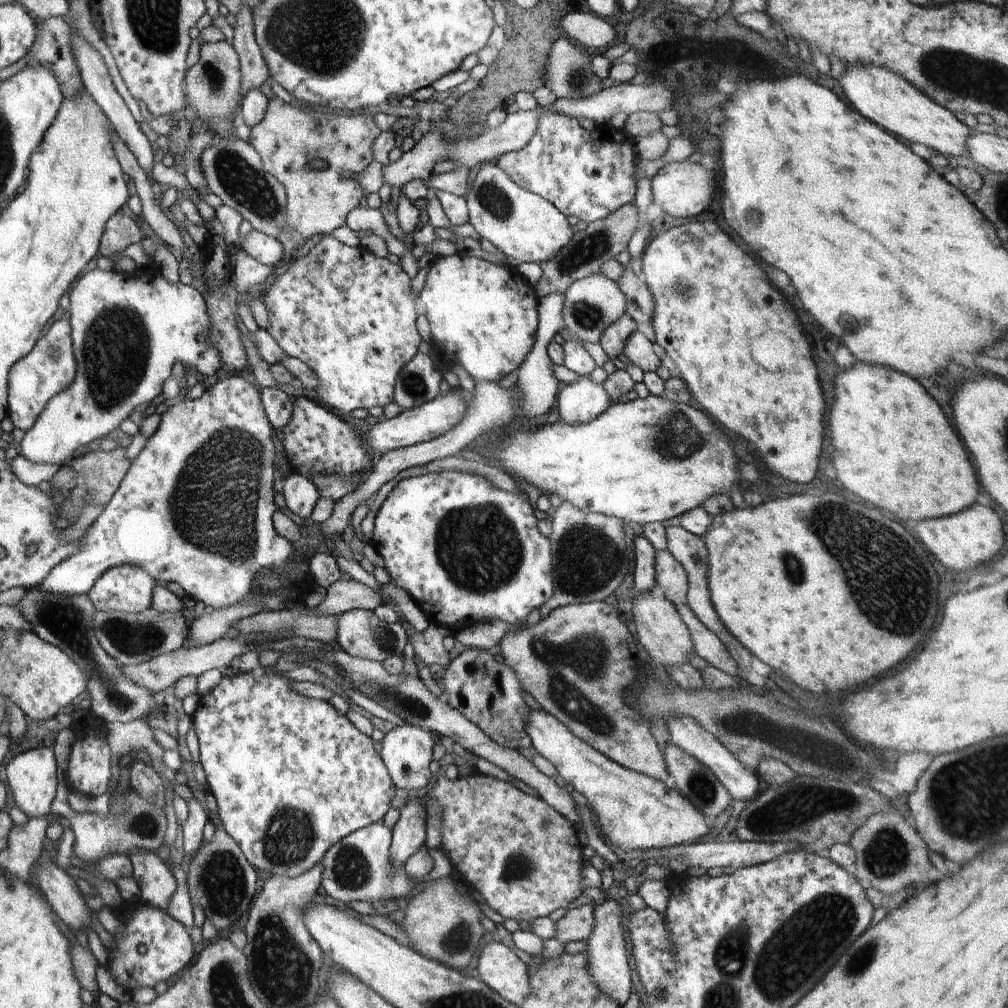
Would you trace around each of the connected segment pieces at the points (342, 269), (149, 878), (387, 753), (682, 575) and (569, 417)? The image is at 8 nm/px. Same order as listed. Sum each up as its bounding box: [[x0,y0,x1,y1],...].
[[262,235,422,413],[130,850,176,913],[379,723,439,794],[655,551,687,607],[555,377,610,424]]

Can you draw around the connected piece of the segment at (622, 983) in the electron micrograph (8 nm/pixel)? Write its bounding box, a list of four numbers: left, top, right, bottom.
[585,899,632,1004]

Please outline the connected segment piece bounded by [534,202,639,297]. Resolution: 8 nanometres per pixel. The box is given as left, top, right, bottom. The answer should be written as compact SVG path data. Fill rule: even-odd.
M634 202L624 204L608 214L606 218L588 223L584 230L574 229L570 242L558 250L550 260L542 262L542 278L534 283L537 296L548 296L554 292L566 292L566 289L578 279L599 273L604 262L612 260L623 250L627 250L628 242L638 228L638 208Z

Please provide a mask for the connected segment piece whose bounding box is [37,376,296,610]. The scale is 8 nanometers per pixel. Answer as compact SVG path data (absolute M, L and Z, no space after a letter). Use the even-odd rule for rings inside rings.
M229 376L223 380L218 380L209 390L205 390L202 396L197 399L179 398L169 403L164 414L161 415L161 421L155 433L149 436L146 445L139 452L138 456L131 462L131 468L128 468L127 476L124 476L119 490L115 493L102 513L88 527L88 532L84 536L84 544L78 554L70 556L64 560L59 567L52 568L52 572L40 582L38 590L44 592L54 592L54 594L88 594L92 590L96 580L100 578L109 568L115 566L136 566L148 572L156 581L176 582L186 592L187 596L195 601L204 602L208 609L218 610L220 608L230 608L238 602L244 602L248 596L256 592L256 580L260 578L262 570L280 570L288 566L294 558L296 549L283 536L280 536L273 527L271 518L277 511L274 504L274 458L276 448L272 440L273 426L270 424L264 407L262 406L261 396L254 388L254 385L239 376Z

